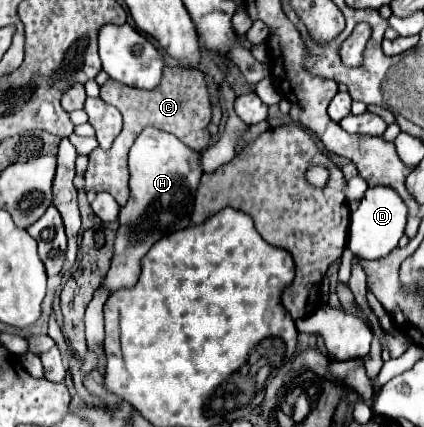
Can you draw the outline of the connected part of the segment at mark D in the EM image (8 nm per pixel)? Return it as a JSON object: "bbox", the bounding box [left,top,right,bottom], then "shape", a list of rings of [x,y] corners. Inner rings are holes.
{"bbox":[348,187,406,259],"shape":[[[372,187],[362,197],[358,209],[350,215],[348,227],[348,249],[360,259],[380,259],[386,257],[404,235],[406,227],[406,205],[398,197],[398,193],[390,191],[390,187]]]}

